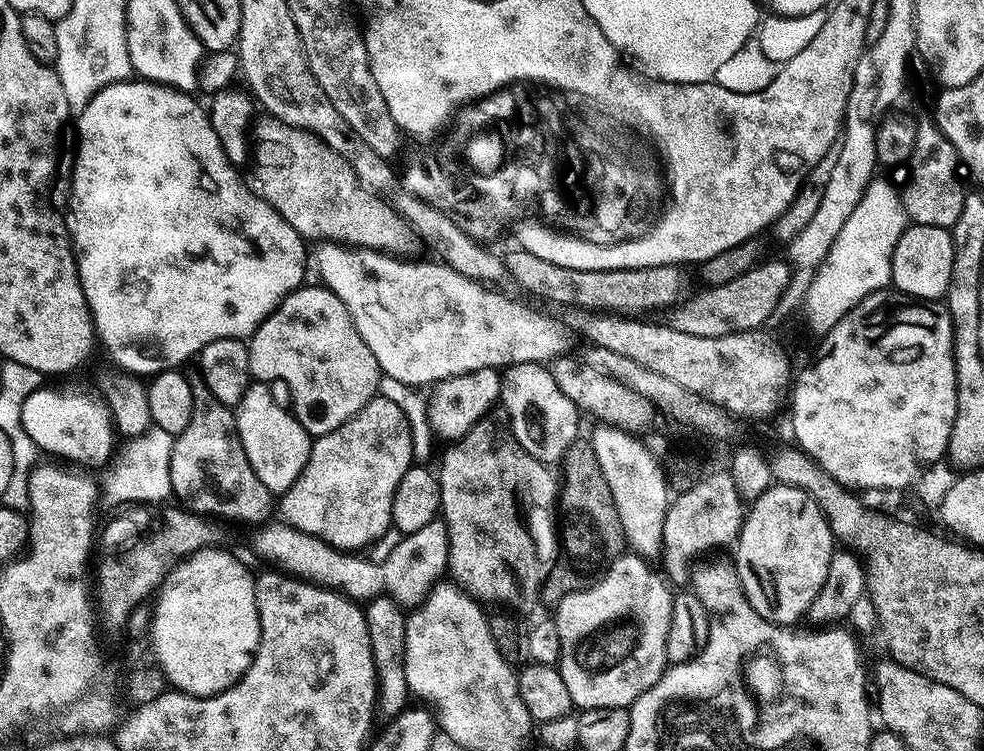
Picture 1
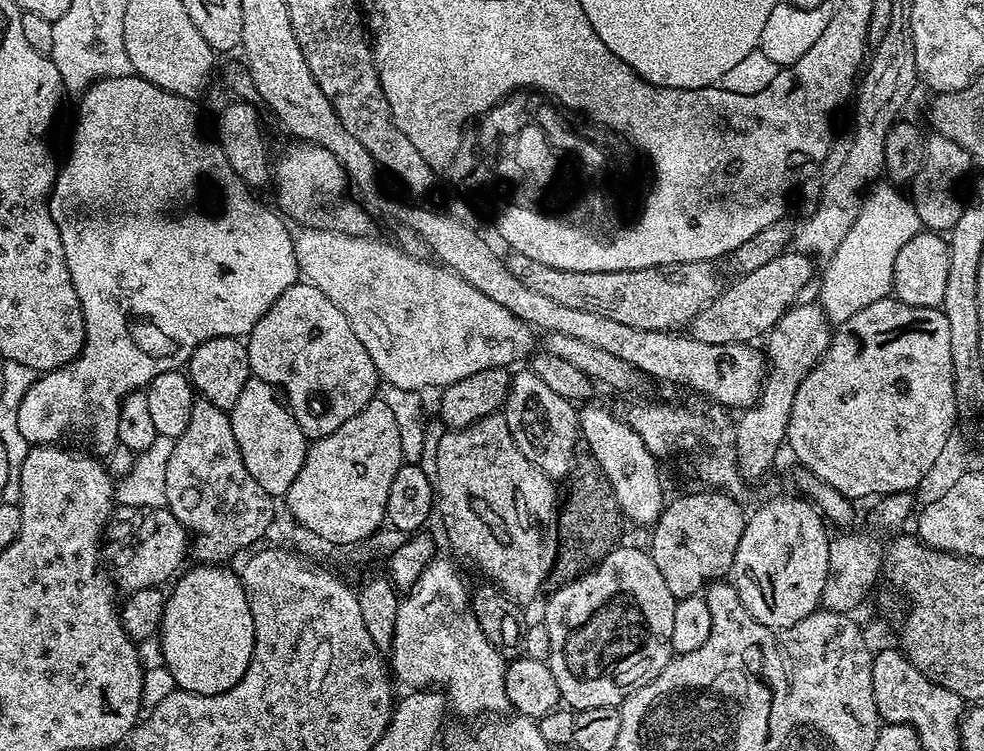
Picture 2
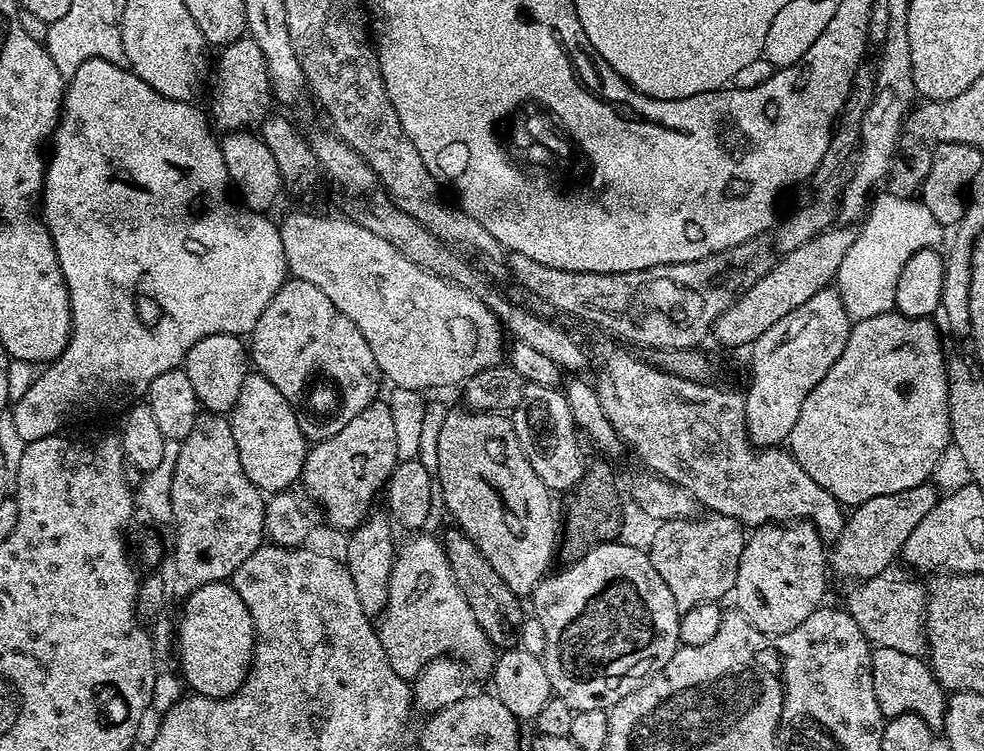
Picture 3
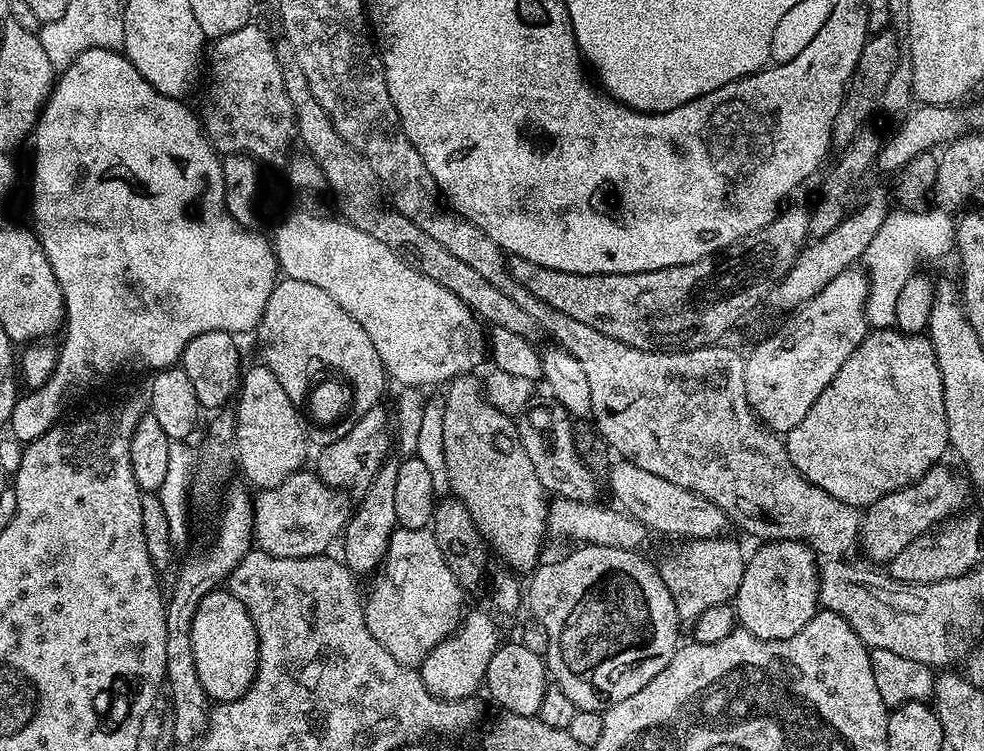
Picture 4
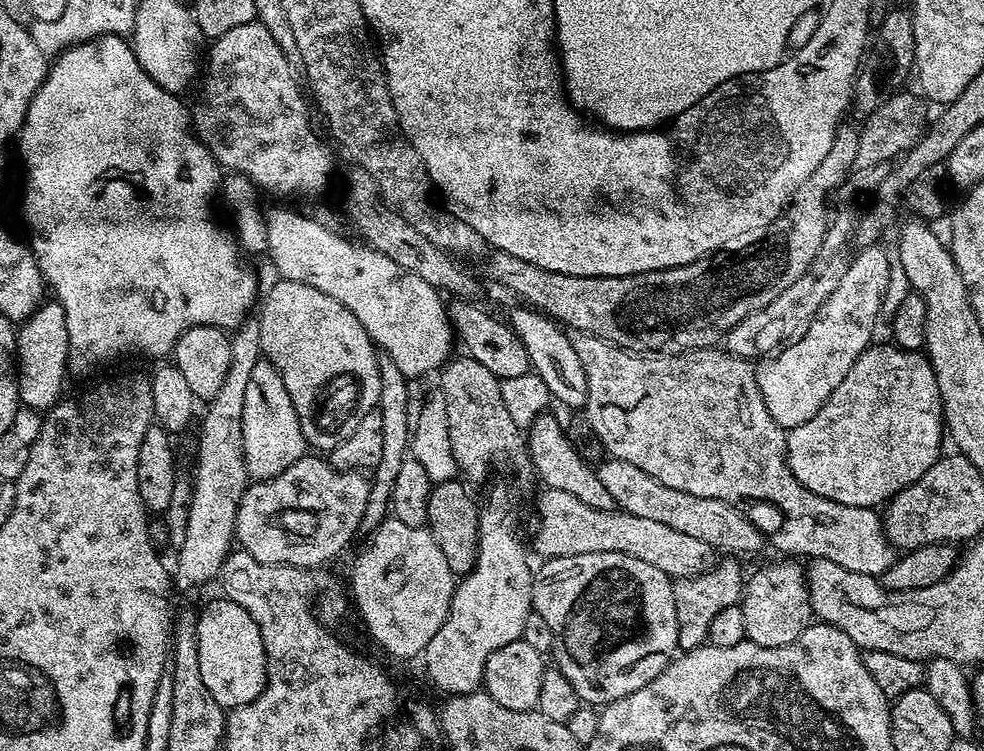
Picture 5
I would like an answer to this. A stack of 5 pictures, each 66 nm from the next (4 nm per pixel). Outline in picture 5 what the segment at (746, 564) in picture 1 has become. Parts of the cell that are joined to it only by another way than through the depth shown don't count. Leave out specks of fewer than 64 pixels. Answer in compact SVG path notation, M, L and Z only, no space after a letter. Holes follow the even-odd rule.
M784 562L788 564L768 564L760 568L756 573L747 577L744 586L744 595L739 603L742 614L746 618L745 637L754 641L758 646L786 646L794 642L802 634L802 630L808 627L812 616L812 607L808 602L808 581L803 567L796 562Z

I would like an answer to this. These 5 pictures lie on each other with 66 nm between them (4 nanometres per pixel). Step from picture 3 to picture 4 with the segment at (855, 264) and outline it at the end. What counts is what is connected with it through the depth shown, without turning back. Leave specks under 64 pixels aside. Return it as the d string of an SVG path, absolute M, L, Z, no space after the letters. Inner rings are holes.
M939 210L928 211L889 211L878 234L874 234L874 240L864 251L862 264L868 277L868 301L864 313L873 329L891 328L895 325L894 309L898 307L902 286L906 286L908 279L917 271L916 260L912 256L944 256L948 251L953 251L956 239L953 217ZM900 256L908 257L900 260Z

